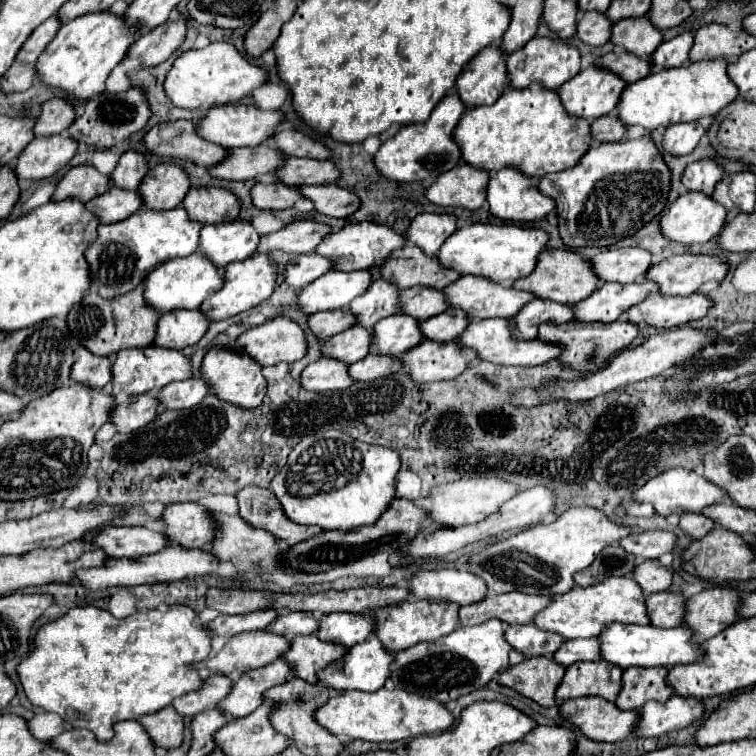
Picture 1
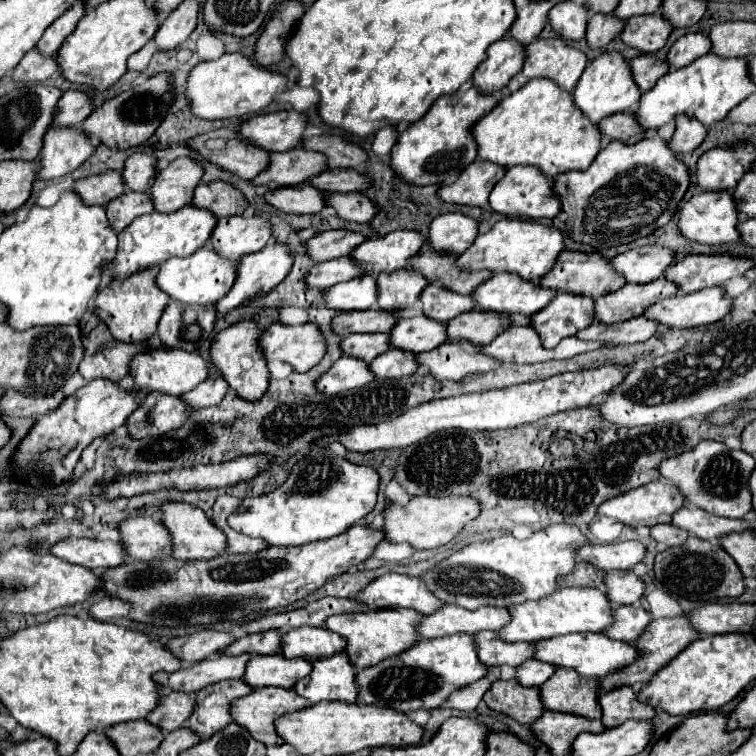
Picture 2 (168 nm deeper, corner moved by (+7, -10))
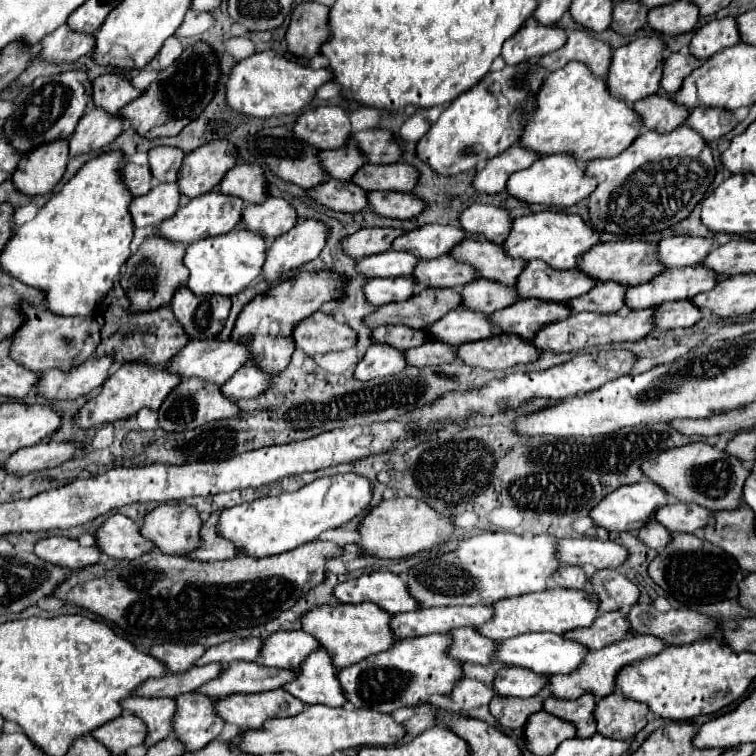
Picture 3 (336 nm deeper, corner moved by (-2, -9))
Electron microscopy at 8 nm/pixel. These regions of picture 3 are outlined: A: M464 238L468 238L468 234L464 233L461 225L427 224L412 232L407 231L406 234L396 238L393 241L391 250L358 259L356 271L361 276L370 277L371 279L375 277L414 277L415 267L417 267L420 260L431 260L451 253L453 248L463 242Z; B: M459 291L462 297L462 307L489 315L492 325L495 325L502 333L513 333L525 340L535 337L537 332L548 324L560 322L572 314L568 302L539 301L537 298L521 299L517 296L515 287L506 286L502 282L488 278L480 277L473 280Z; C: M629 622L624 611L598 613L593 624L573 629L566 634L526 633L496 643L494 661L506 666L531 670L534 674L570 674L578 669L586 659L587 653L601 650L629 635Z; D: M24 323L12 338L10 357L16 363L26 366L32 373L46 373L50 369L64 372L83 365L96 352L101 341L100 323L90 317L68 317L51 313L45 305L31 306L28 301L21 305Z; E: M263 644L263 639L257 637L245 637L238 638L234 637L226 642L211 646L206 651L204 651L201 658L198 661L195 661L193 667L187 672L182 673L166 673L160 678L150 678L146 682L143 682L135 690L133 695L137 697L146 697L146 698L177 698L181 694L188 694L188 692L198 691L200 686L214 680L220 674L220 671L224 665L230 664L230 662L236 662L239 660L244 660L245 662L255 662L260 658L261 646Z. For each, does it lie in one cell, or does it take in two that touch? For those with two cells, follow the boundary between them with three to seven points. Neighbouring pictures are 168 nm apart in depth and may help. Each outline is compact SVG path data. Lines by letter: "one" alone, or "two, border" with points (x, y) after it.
A: two, border (391, 249), (412, 253), (420, 259)
B: two, border (521, 299), (506, 307), (495, 310), (489, 316)
C: two, border (562, 637), (578, 641), (590, 650)
D: one
E: two, border (193, 665), (202, 665), (216, 661), (222, 666)

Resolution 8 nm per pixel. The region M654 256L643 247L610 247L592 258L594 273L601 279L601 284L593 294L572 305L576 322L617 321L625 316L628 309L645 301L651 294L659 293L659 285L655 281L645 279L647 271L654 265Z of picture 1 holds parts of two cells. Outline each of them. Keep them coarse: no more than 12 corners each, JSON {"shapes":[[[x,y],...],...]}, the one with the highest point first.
{"shapes":[[[610,247],[592,258],[602,282],[646,278],[654,256],[643,247]],[[650,279],[602,282],[572,305],[576,322],[617,321],[659,293]]]}

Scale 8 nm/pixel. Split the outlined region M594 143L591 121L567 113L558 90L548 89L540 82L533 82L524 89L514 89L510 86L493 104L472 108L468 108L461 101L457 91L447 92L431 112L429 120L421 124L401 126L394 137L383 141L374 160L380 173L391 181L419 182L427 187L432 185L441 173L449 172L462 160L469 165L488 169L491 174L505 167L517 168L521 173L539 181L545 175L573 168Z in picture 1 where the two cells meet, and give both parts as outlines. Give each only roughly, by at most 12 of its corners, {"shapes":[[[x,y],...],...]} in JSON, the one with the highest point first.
{"shapes":[[[510,86],[466,109],[462,160],[535,181],[573,168],[591,121],[558,90]],[[447,92],[429,120],[401,126],[374,156],[391,181],[432,185],[462,162],[468,107]]]}

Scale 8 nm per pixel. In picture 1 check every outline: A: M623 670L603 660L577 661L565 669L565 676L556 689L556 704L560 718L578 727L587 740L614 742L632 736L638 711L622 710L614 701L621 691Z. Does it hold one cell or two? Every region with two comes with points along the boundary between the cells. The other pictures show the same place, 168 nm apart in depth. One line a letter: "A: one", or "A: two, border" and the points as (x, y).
A: two, border (613, 702), (601, 696), (585, 695), (569, 698), (557, 704)

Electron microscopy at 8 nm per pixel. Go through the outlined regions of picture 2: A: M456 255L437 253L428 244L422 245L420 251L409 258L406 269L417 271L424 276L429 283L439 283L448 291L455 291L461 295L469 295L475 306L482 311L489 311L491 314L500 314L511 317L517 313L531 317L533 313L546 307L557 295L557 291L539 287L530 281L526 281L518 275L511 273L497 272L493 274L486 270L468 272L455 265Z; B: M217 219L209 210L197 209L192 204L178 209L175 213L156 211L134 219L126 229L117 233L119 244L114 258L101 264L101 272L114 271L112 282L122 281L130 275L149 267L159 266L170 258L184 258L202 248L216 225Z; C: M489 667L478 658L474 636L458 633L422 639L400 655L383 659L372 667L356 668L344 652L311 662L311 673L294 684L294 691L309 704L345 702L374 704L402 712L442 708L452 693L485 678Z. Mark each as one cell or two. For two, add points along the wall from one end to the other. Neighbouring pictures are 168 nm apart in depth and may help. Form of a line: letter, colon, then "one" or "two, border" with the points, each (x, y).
A: two, border (492, 274), (480, 283), (469, 296)
B: one
C: two, border (358, 669), (354, 676), (357, 686), (356, 702)

